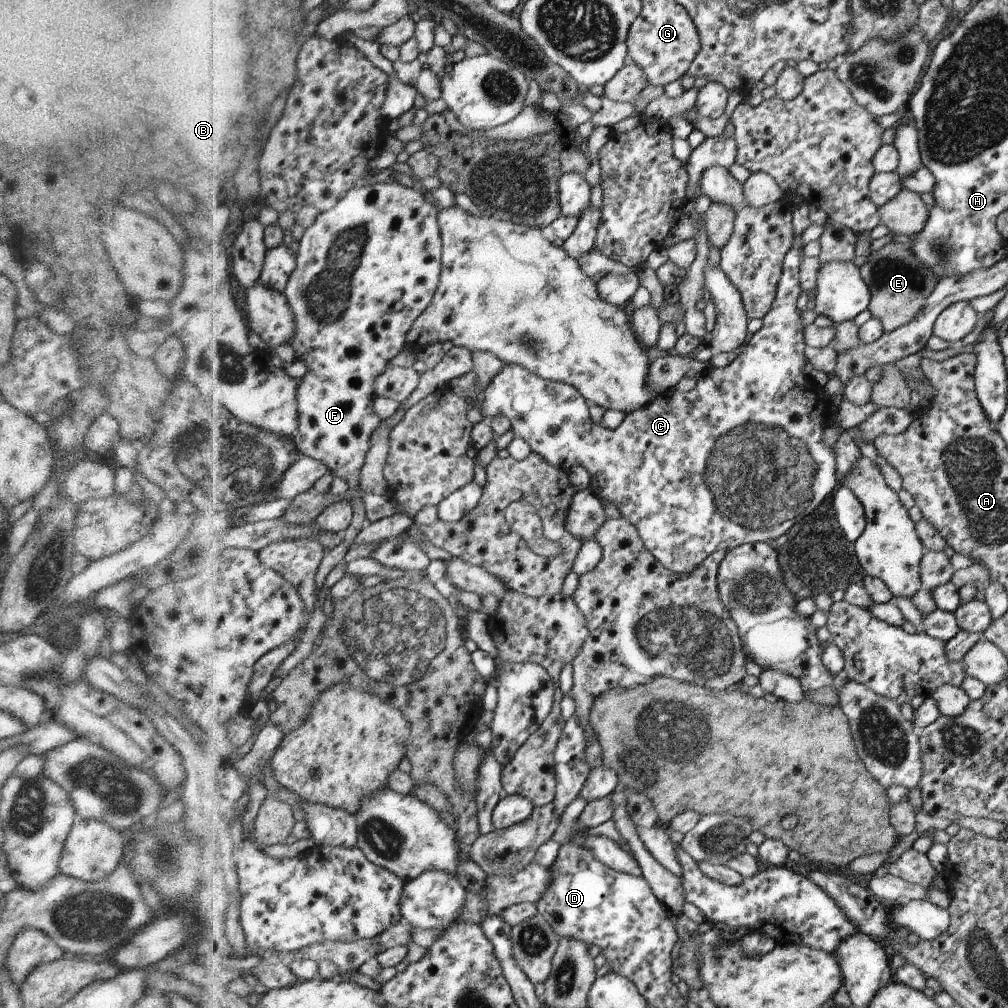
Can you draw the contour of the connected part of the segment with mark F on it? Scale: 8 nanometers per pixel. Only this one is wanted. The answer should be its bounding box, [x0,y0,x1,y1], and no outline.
[286,182,445,584]

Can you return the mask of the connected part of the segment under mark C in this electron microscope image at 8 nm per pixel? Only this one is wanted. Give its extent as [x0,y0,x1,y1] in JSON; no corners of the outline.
[477,201,838,574]

